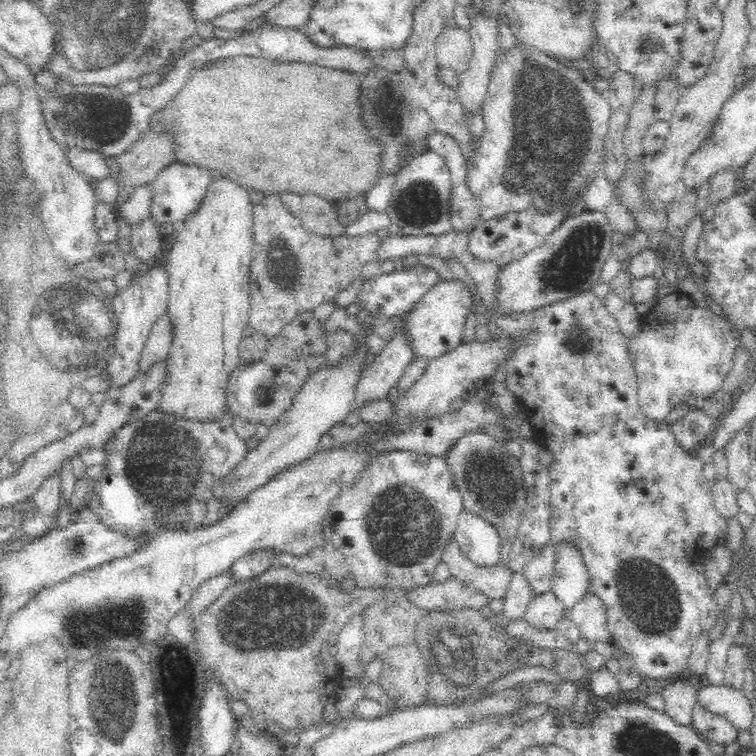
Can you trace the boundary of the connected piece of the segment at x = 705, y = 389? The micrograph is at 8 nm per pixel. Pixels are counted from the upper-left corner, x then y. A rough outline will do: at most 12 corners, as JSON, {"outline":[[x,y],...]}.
{"outline":[[678,291],[627,342],[639,405],[717,395],[738,334]]}

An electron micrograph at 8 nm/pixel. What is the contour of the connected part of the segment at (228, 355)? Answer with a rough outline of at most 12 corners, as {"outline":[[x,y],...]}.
{"outline":[[217,177],[164,255],[157,412],[212,424],[249,322],[252,194]]}

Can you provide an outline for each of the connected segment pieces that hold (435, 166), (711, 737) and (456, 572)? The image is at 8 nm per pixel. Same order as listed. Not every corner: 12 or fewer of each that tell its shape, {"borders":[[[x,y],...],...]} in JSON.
{"borders":[[[434,152],[393,178],[400,233],[450,232],[449,170]],[[694,704],[692,728],[706,742],[729,745],[738,731],[720,714]],[[454,533],[441,558],[451,576],[491,599],[503,598],[513,572],[503,562],[475,565],[462,553]]]}

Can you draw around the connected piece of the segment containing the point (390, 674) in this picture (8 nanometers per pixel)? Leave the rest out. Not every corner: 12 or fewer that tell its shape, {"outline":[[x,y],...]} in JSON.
{"outline":[[413,645],[390,648],[376,683],[383,715],[426,702],[427,672]]}

